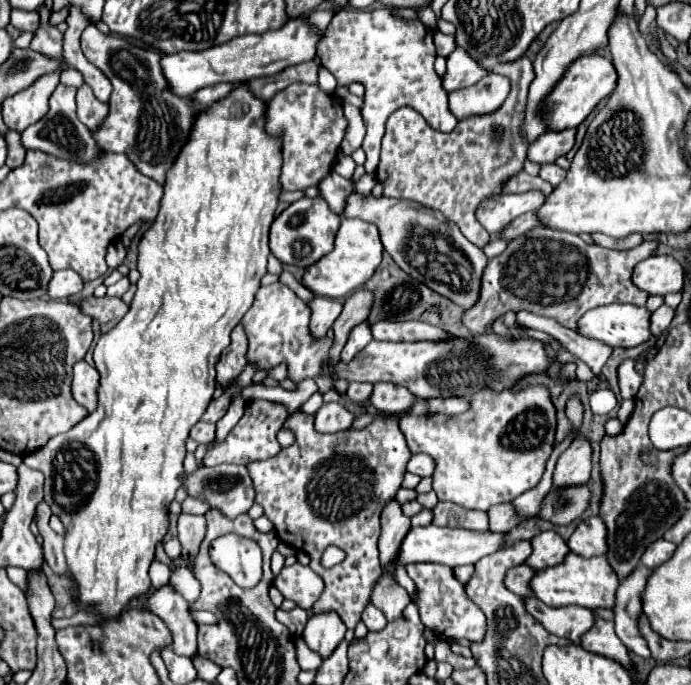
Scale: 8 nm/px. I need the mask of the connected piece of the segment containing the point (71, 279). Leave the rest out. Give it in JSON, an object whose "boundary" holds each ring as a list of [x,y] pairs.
{"boundary":[[[66,269],[66,271],[56,271],[48,283],[48,295],[52,299],[68,299],[76,295],[82,289],[82,279],[76,271]]]}

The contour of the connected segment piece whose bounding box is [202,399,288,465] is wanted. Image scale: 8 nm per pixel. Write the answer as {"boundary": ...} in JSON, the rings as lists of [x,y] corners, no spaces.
{"boundary":[[[264,399],[248,401],[244,417],[238,421],[238,425],[228,433],[228,437],[222,443],[212,447],[204,455],[202,463],[204,465],[220,465],[220,463],[248,465],[250,461],[256,461],[256,459],[274,457],[282,449],[280,443],[276,441],[276,435],[278,435],[278,431],[280,431],[280,427],[282,427],[286,417],[288,417],[288,411],[282,405],[278,405],[278,403],[264,401]]]}

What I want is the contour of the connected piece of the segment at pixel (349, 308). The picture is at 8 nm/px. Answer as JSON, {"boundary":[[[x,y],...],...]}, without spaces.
{"boundary":[[[356,289],[346,299],[340,317],[332,325],[332,329],[334,329],[334,345],[330,349],[332,363],[336,363],[340,359],[340,351],[344,347],[352,327],[356,327],[358,323],[368,319],[368,315],[372,311],[372,303],[374,303],[374,295],[372,295],[372,291],[366,291],[366,289]]]}

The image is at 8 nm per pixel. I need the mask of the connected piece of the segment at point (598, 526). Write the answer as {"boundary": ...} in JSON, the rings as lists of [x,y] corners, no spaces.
{"boundary":[[[590,517],[576,527],[574,535],[568,539],[568,545],[572,551],[576,551],[576,555],[584,557],[606,555],[608,551],[606,533],[608,529],[604,527],[604,521],[600,517]]]}

